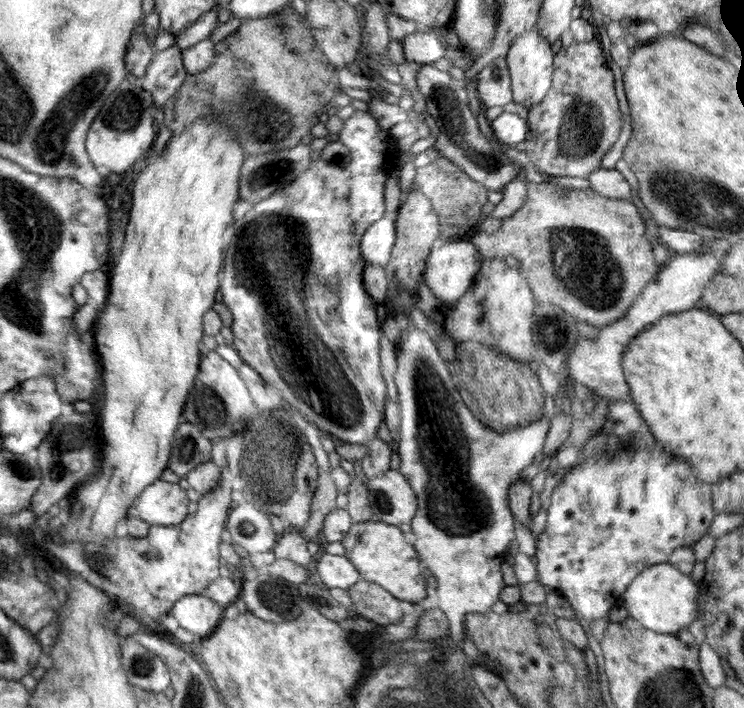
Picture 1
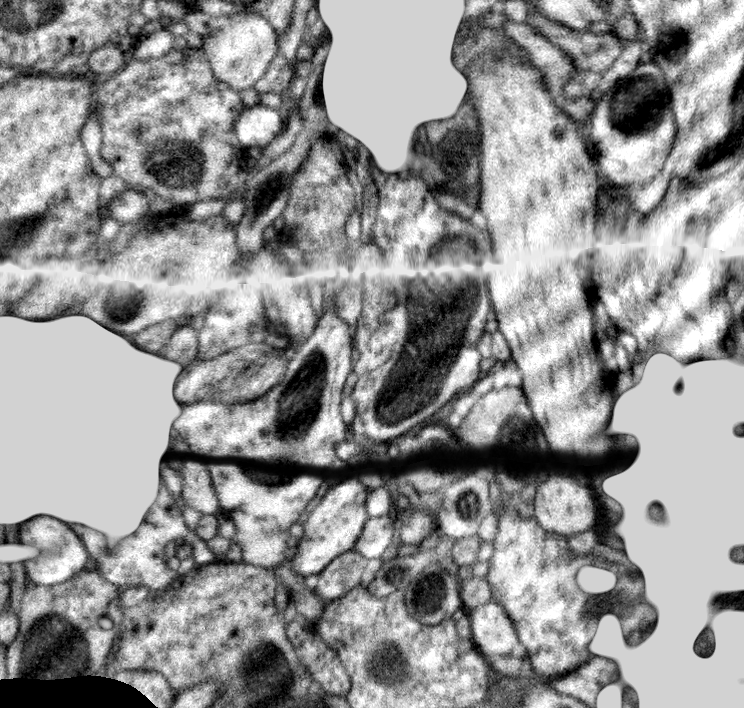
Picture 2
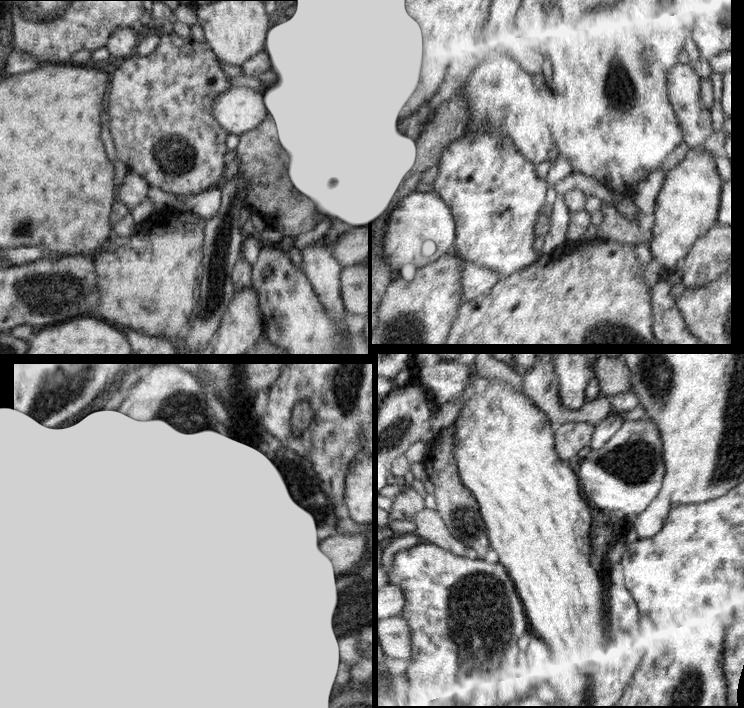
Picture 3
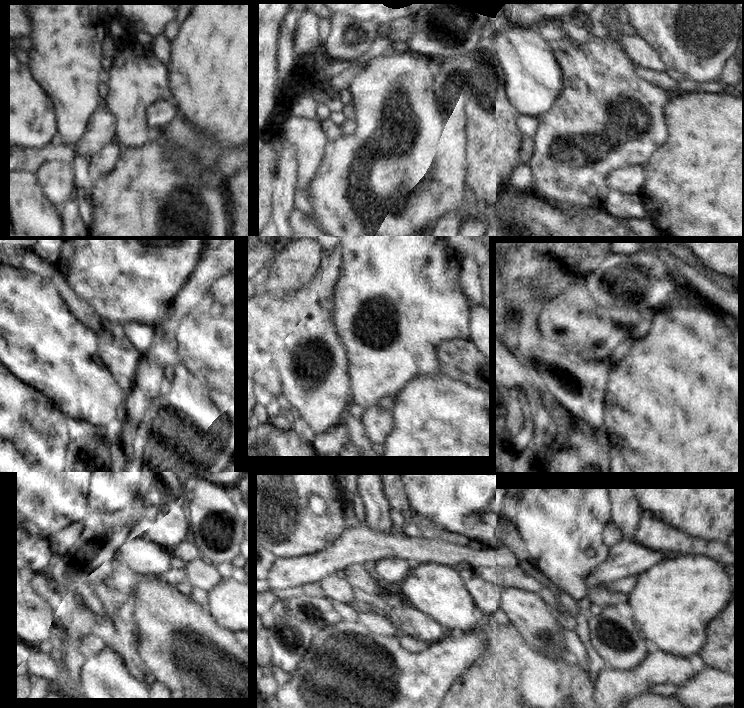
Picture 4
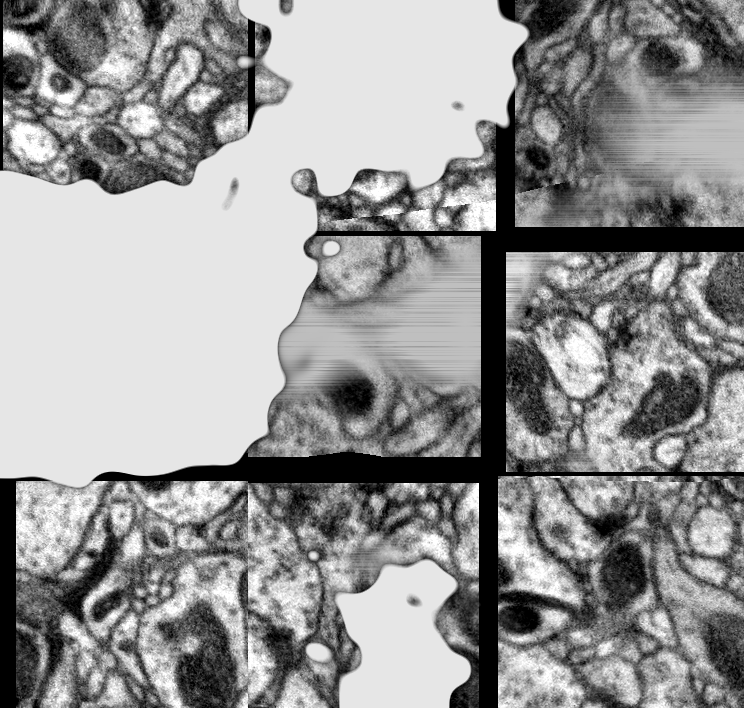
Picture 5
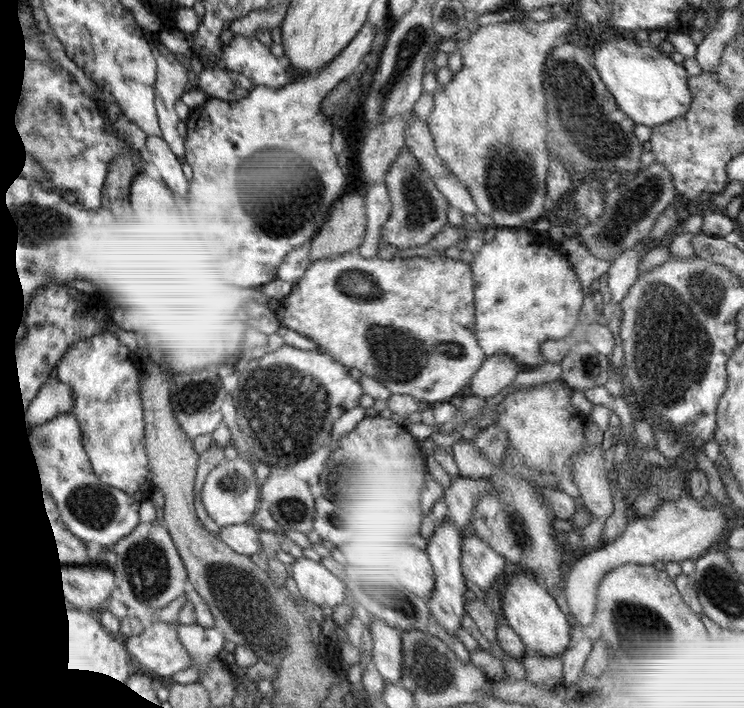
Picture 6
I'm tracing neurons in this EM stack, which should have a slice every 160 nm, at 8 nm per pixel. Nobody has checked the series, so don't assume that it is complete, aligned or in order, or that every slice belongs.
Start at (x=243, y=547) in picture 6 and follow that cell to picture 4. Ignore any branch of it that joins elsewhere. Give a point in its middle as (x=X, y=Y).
(x=145, y=558)

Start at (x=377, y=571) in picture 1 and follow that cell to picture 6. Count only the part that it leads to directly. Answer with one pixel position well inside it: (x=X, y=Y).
(x=527, y=607)

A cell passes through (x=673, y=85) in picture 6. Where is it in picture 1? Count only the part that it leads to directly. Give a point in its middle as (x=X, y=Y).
(x=511, y=129)

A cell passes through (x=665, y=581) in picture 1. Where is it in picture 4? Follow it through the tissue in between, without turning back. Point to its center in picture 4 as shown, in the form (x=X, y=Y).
(x=672, y=603)

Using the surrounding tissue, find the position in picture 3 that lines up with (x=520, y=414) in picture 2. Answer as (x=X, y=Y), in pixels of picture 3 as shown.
(x=189, y=393)

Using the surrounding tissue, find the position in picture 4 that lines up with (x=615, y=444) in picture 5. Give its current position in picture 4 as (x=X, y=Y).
(x=579, y=167)

